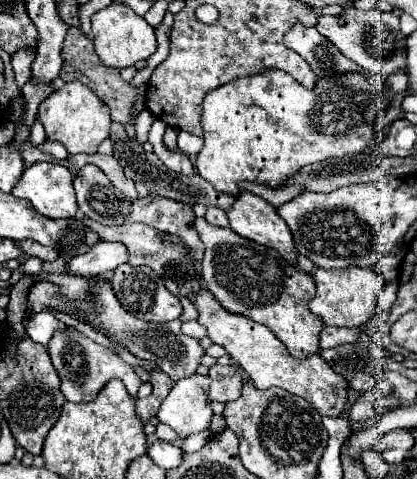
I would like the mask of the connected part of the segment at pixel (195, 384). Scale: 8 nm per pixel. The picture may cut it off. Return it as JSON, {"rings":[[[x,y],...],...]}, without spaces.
{"rings":[[[191,374],[181,378],[171,388],[169,396],[161,402],[157,412],[159,422],[171,426],[181,438],[203,432],[211,420],[211,400],[207,396],[209,376]]]}

